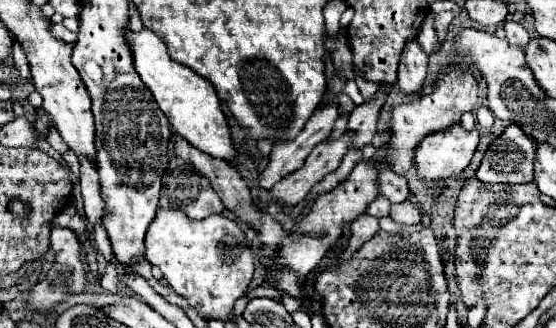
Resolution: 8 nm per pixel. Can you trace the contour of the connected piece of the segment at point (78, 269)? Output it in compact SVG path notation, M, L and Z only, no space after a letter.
M50 223L50 245L52 249L56 251L56 263L52 265L52 269L48 271L46 279L36 283L30 291L26 291L24 295L28 297L28 305L30 307L36 307L40 311L46 311L54 305L58 305L60 301L64 301L66 297L74 297L74 295L80 295L86 285L88 285L88 277L86 277L86 263L82 261L82 243L80 239L76 237L74 231L70 229L64 229L60 225L54 225Z

